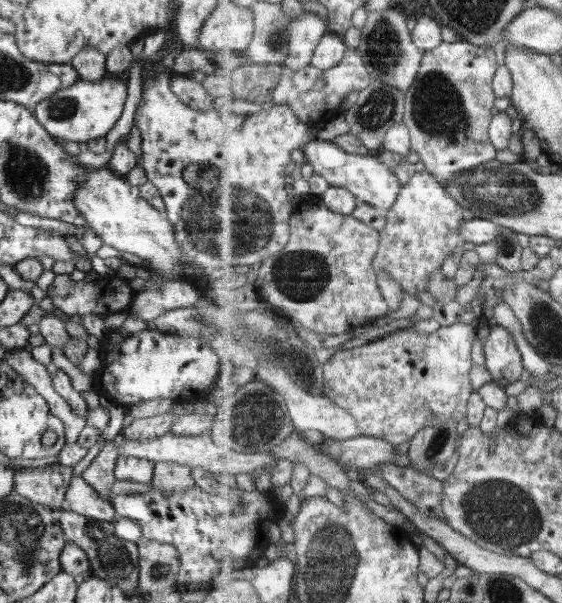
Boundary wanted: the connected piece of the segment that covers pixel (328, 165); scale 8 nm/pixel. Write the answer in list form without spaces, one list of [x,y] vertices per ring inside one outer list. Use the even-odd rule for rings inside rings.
[[[317,139],[309,143],[302,150],[314,168],[315,172],[322,175],[331,185],[347,187],[357,197],[366,203],[376,207],[391,210],[399,200],[404,186],[395,175],[394,169],[381,161],[376,152],[370,155],[349,153],[340,147],[335,141],[323,141]]]

